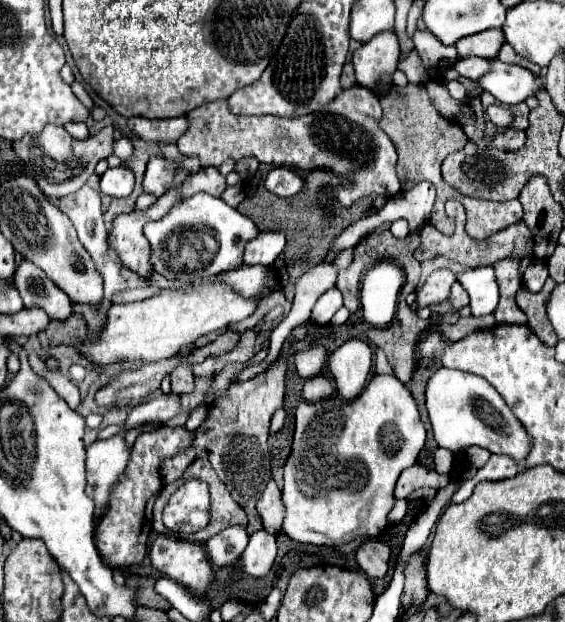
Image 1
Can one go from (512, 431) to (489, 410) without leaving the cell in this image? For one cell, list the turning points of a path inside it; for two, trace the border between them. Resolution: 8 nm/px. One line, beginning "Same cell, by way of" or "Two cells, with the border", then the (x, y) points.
Same cell, by way of (499, 421)

